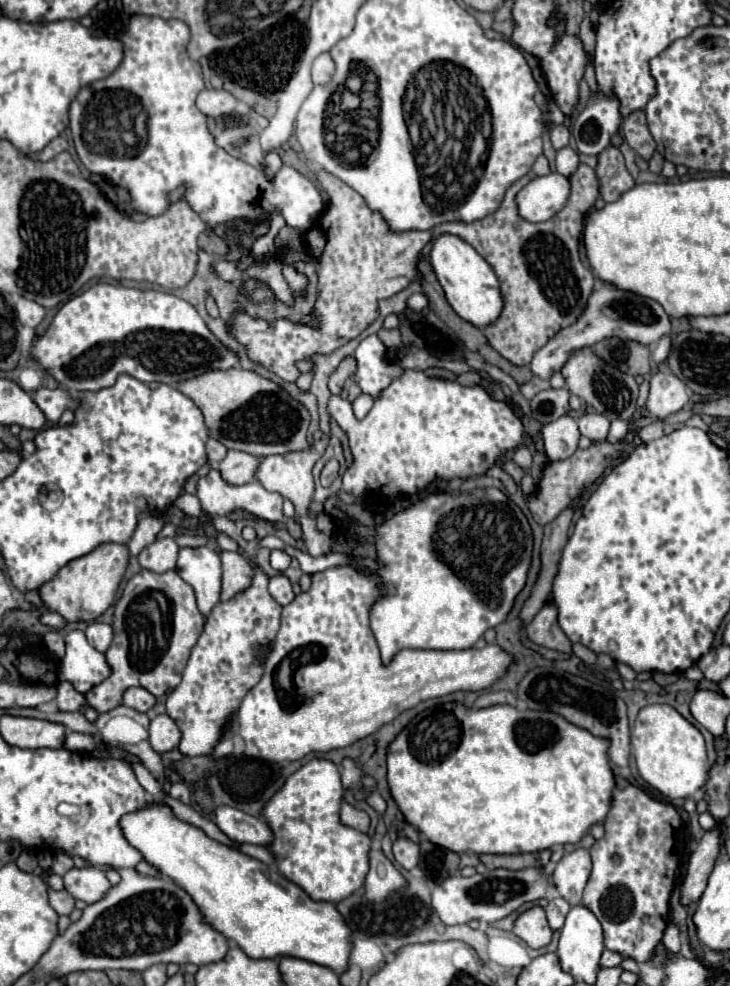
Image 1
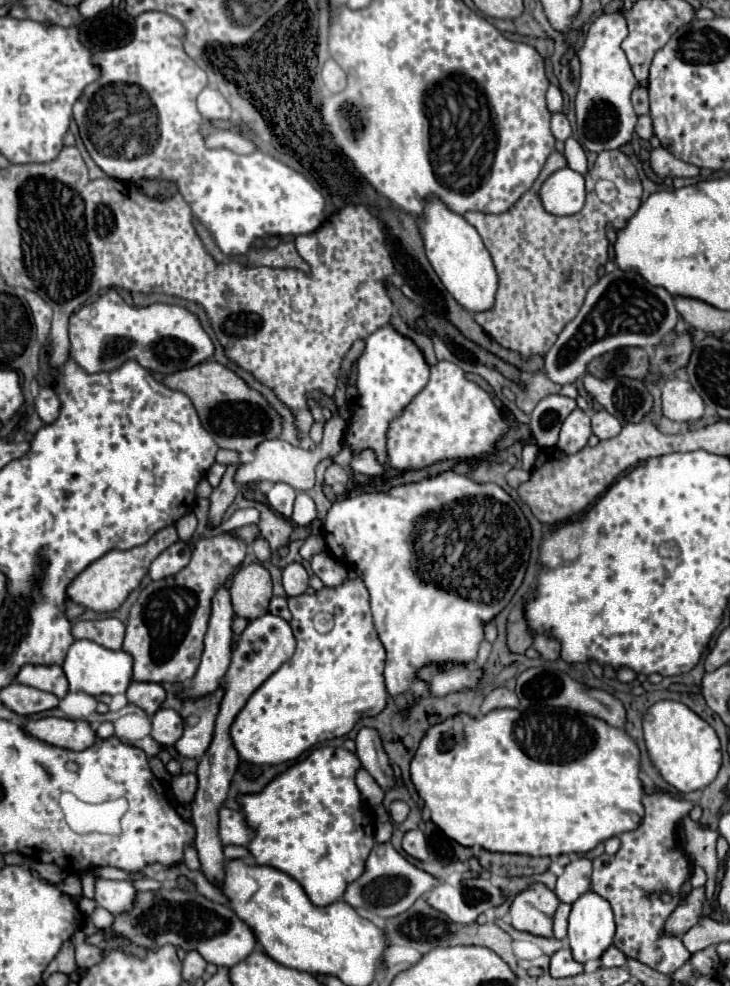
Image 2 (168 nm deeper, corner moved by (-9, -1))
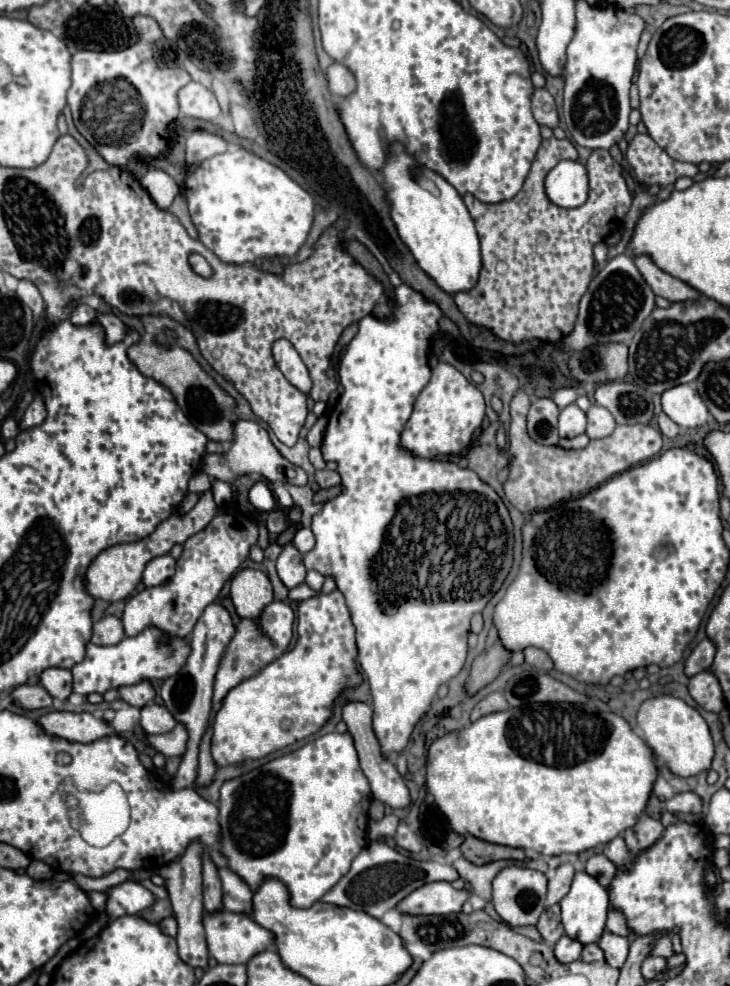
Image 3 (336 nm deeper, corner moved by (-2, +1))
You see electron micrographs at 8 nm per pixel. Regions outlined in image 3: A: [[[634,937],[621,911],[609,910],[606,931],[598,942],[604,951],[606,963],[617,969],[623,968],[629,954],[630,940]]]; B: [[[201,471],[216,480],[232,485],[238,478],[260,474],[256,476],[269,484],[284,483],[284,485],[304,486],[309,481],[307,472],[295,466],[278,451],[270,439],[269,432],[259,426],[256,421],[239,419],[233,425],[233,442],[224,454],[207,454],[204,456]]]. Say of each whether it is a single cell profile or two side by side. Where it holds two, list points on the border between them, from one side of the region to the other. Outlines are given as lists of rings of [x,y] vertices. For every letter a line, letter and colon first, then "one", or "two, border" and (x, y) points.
A: two, border (606, 931), (622, 935), (629, 940)
B: one

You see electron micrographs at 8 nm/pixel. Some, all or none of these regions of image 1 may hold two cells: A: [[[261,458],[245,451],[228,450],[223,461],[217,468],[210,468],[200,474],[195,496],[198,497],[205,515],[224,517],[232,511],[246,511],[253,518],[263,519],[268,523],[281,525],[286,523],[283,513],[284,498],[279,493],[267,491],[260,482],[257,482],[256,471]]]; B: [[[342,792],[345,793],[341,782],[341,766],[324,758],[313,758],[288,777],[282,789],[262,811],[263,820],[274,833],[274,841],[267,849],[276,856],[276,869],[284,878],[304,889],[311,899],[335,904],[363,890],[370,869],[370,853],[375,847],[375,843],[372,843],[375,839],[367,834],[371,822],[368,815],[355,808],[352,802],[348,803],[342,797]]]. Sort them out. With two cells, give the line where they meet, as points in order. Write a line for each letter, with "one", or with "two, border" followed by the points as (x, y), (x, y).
A: two, border (216, 468), (226, 480), (233, 484), (256, 482)
B: two, border (345, 800), (339, 806), (338, 819), (343, 824), (366, 833)

